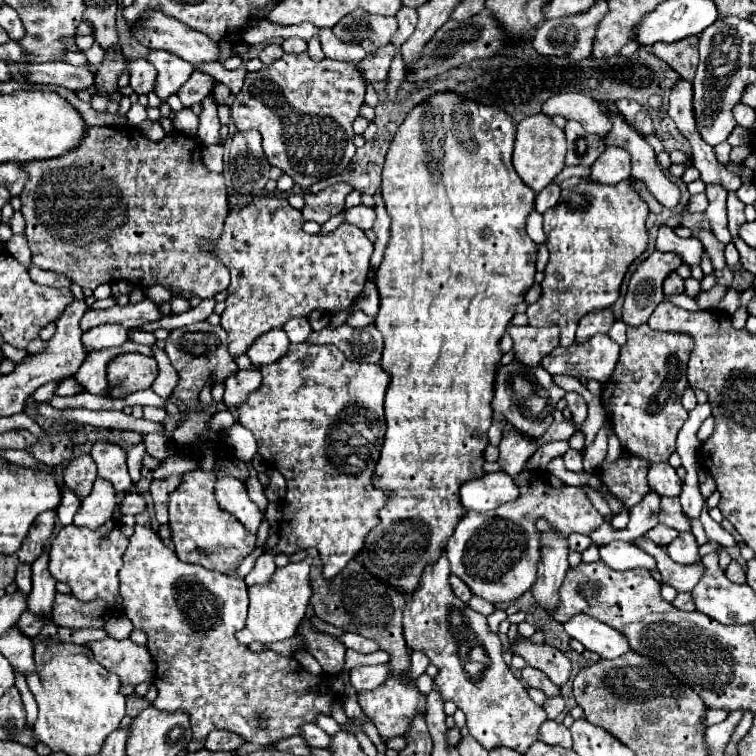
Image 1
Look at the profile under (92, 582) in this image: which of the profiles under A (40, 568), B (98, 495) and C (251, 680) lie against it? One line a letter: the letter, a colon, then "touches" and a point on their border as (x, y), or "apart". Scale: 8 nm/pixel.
A: touches (49, 570)
B: touches (91, 529)
C: touches (118, 576)

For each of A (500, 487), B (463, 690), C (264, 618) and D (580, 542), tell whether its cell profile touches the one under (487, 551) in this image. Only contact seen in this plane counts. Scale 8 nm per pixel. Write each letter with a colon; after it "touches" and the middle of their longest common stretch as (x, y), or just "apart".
A: touches (500, 504)
B: touches (448, 560)
C: apart
D: touches (579, 533)

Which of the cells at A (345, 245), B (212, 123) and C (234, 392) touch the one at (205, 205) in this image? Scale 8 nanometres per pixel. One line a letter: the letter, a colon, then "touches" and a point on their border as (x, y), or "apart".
A: touches (213, 254)
B: touches (199, 139)
C: apart

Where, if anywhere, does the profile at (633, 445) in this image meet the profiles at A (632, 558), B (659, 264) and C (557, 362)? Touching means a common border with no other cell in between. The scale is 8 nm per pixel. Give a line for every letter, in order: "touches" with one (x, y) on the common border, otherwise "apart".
A: apart
B: touches (637, 325)
C: touches (615, 365)

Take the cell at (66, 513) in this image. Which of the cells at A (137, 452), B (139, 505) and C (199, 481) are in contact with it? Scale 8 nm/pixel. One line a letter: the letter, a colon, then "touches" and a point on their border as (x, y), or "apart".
A: apart
B: apart
C: apart

